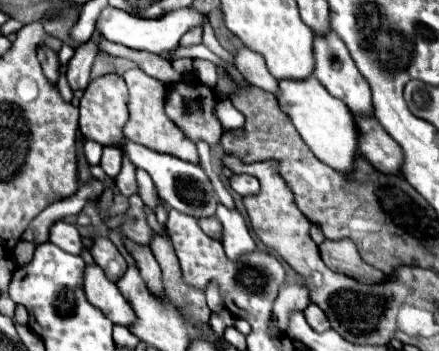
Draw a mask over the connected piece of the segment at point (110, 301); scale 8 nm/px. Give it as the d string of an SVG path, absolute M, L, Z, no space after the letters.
M92 264L84 268L84 292L88 302L100 308L114 324L128 326L130 322L134 322L134 312L130 310L130 304L122 298L116 284L106 278L100 266Z

